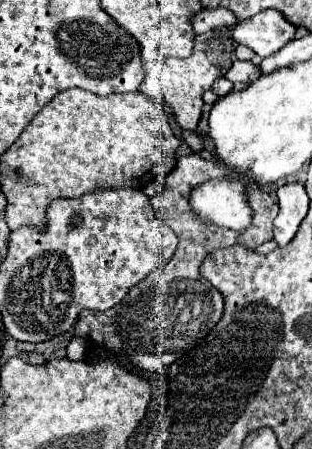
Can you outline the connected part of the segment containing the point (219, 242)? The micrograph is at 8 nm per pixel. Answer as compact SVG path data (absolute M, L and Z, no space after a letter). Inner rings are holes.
M198 155L178 157L176 167L166 177L166 189L152 197L156 217L170 225L180 239L172 261L130 289L128 297L122 299L122 303L118 303L114 309L102 313L84 309L76 321L76 335L92 339L96 345L104 345L122 363L130 363L144 371L156 371L162 365L172 365L188 349L198 345L206 333L210 333L210 329L222 317L224 301L208 281L198 277L198 265L202 265L202 257L216 247L230 247L236 243L256 249L260 243L272 239L272 223L278 215L278 205L274 199L262 187L254 185L252 179L248 179L246 195L248 205L252 207L252 223L246 231L238 233L226 227L218 229L206 221L198 221L198 215L190 207L192 189L196 189L198 183L202 185L210 179L222 179L230 173L232 171L226 169L226 165L206 161Z

